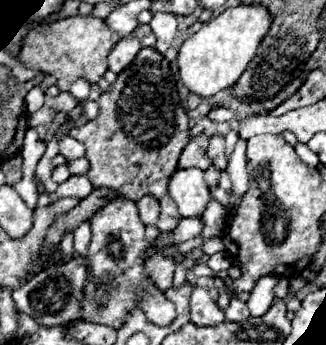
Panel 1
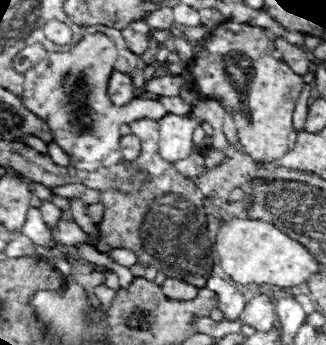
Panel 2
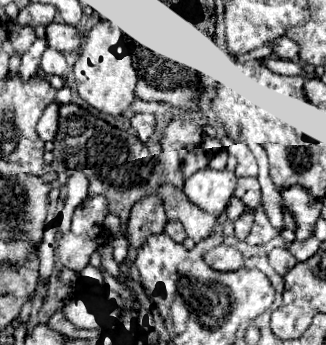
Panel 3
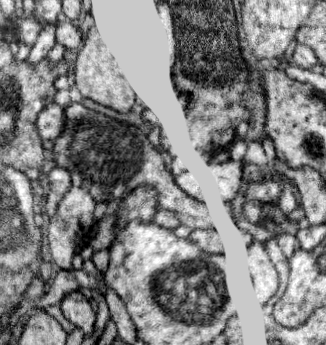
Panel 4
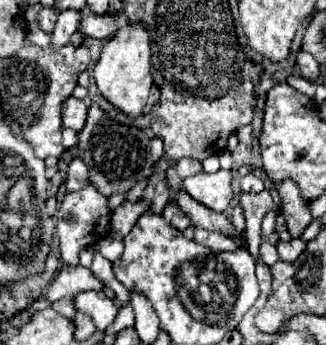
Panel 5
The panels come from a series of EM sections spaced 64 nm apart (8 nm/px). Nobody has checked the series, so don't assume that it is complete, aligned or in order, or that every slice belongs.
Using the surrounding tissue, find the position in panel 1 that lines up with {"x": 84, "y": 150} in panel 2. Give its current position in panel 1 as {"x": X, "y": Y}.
{"x": 105, "y": 229}

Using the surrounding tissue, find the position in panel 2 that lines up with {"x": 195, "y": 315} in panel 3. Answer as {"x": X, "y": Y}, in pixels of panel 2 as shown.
{"x": 60, "y": 94}

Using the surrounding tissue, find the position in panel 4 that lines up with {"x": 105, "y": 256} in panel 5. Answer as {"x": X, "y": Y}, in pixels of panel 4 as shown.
{"x": 92, "y": 264}

